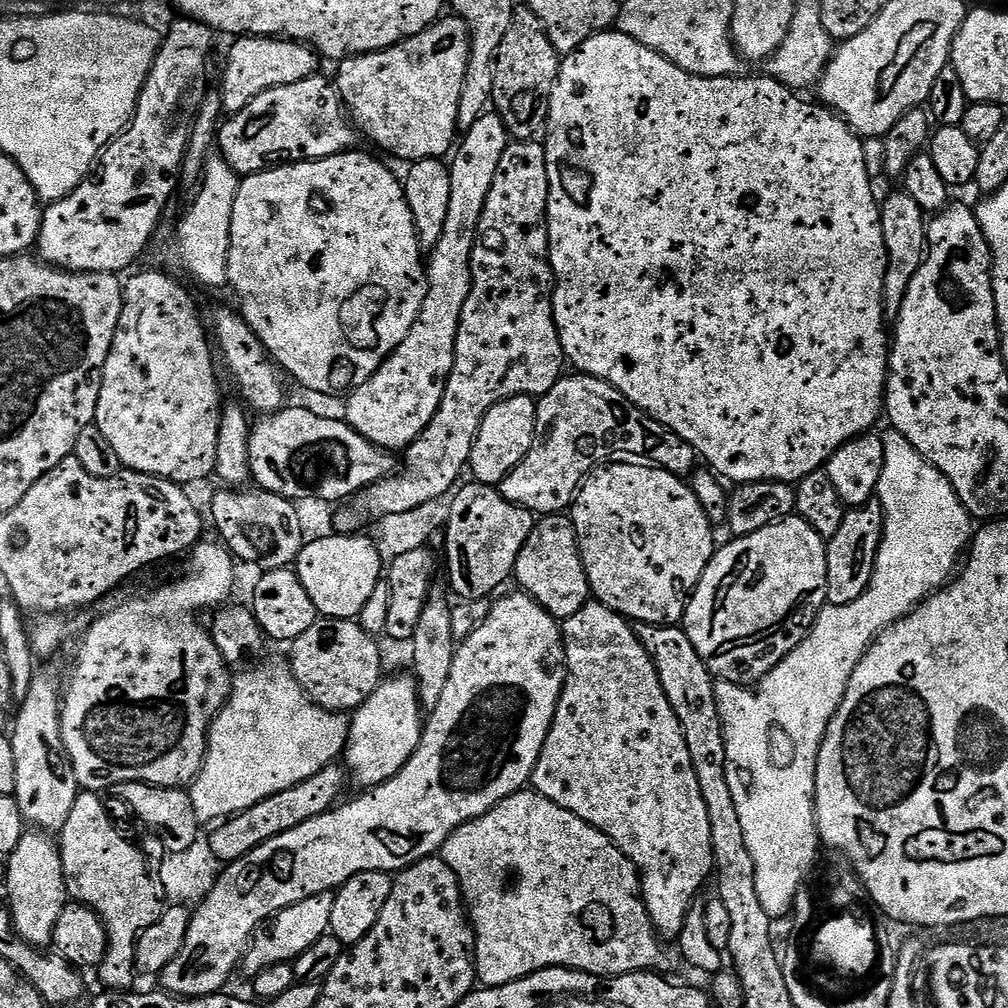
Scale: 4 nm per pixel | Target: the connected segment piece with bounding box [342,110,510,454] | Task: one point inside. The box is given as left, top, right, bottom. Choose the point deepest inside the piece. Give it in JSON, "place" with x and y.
{"place":[390,409]}

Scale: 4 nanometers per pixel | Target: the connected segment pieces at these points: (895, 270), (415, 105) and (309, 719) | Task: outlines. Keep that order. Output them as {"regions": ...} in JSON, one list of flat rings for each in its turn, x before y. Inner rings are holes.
{"regions":[[[897,190,893,196,883,197,880,209,882,234,888,251,888,265,884,279,884,315,888,318,899,317,900,307,906,298,906,290,910,290,910,282,914,282,914,274,924,261,924,253,928,246,928,225,926,213,910,198,908,193]],[[448,14,422,30,422,34,401,40,393,48,349,56,339,61,341,76,335,77,334,83,352,123,382,151,397,156,403,162,438,160,447,157,458,140,458,102,462,98,462,82,466,78,471,49,466,22,455,14]],[[287,663,259,664,252,666,257,666,257,668,249,667,247,670,244,670,249,670,249,672,242,673,240,677,237,675,233,679,232,692,229,694,227,702,222,706,222,710,216,714,216,720,208,732,208,749,204,755,204,765,200,767,199,774,196,775,195,780,190,785,190,795,194,802,196,817,201,822,208,822,208,820,220,822,227,817,236,815,237,812,250,810,250,806,270,798,270,794,278,794,282,790,290,790,290,786,298,786,298,782,306,782,306,778,314,778,314,774,318,774,323,768,329,768,332,764,337,763,344,755,344,747,348,744,349,717,338,712,326,710,322,706,315,704,313,700,309,700,306,693,302,690,302,686,298,686,291,667]]]}

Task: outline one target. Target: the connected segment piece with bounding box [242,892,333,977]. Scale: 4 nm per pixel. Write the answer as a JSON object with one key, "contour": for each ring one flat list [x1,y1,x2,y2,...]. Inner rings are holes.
{"contour":[[323,892,312,898,306,898,302,902,286,906,271,917,270,923,265,922,258,925,249,939,242,961,242,968,248,971,247,975,249,977,257,976,271,964,294,962,303,952,310,950,310,946,314,946,314,942,318,942,318,938,329,935,332,898,332,892]]}

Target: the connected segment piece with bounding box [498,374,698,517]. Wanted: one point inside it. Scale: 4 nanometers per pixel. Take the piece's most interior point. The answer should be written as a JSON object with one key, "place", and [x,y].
{"place":[581,420]}

